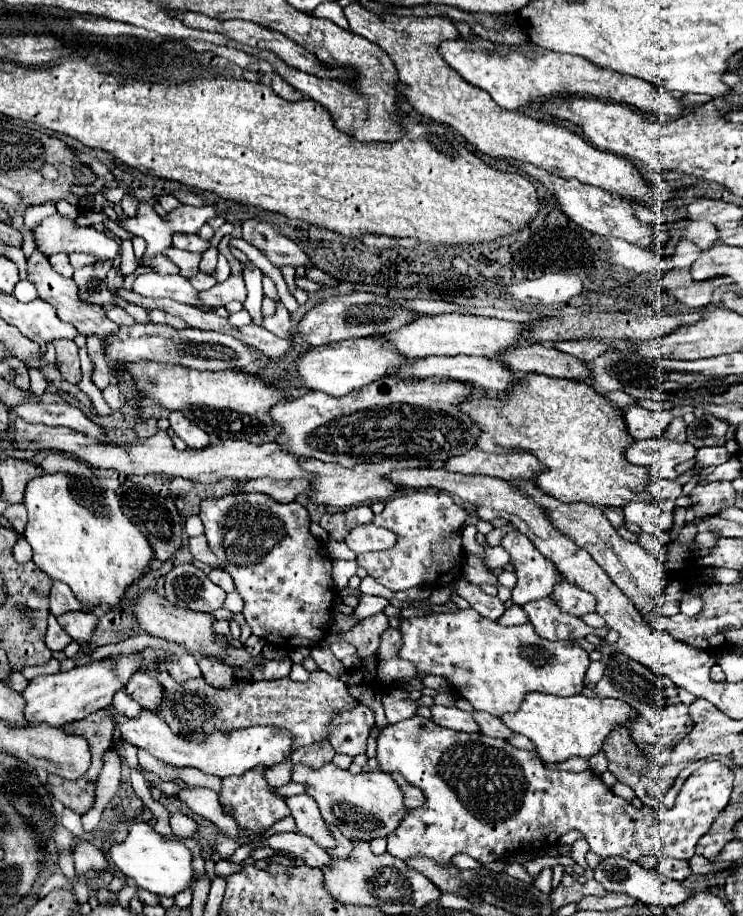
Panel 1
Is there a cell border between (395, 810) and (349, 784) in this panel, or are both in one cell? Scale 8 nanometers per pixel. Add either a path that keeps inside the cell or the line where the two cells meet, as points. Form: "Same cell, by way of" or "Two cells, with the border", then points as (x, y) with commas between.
Same cell, by way of (353, 797)

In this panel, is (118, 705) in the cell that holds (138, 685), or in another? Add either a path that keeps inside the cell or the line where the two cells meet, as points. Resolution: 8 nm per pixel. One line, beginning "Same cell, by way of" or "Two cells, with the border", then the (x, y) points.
Two cells, with the border (125, 690), (126, 693), (129, 696), (131, 696), (133, 700), (136, 700), (142, 706), (142, 709)

